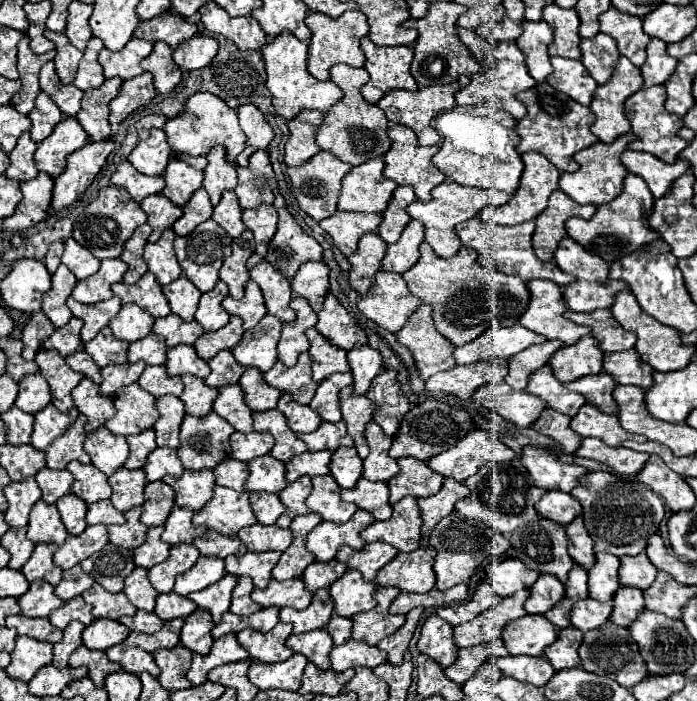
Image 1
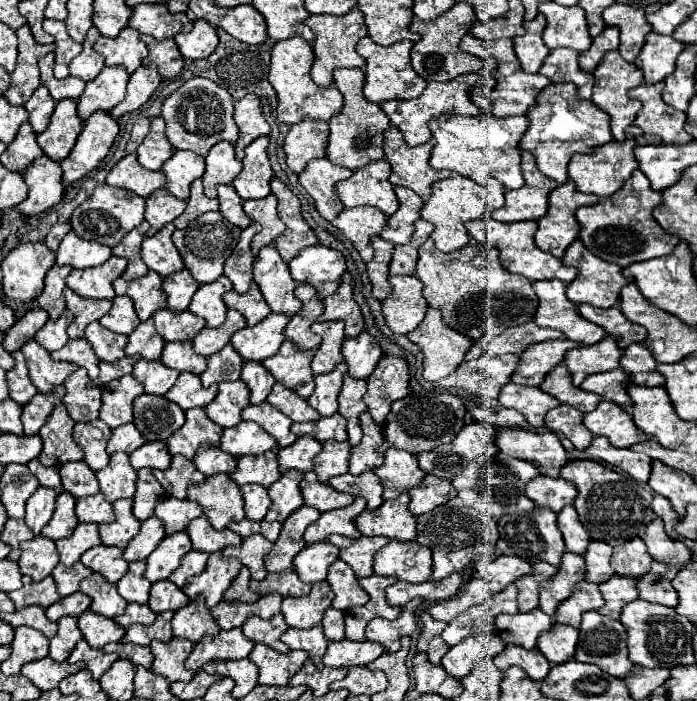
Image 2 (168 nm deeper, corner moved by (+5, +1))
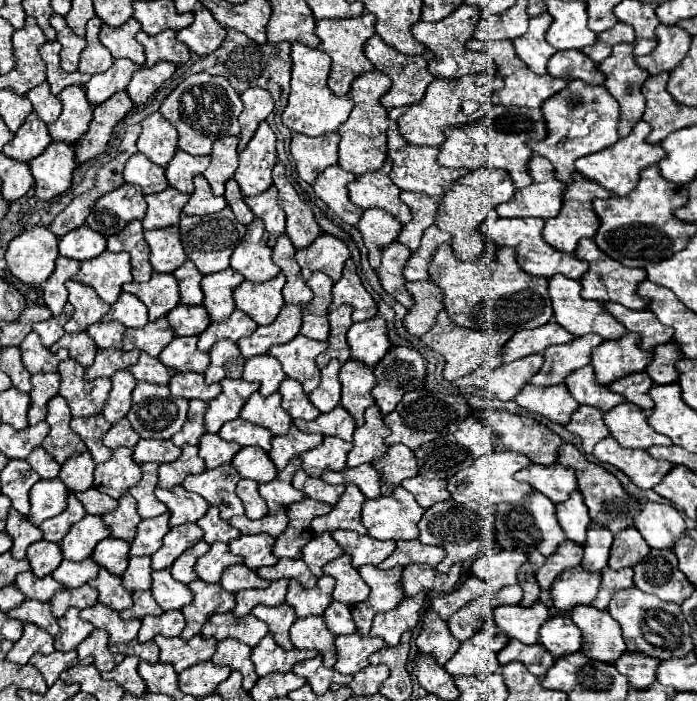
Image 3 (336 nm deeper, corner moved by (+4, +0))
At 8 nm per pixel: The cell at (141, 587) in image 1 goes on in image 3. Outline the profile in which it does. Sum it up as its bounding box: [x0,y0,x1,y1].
[123,557,151,593]

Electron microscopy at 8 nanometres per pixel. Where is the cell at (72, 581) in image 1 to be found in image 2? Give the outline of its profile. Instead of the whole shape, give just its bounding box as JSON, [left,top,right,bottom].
[52,562,92,596]

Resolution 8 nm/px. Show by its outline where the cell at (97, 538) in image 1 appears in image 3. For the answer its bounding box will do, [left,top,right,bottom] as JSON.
[59,515,109,561]

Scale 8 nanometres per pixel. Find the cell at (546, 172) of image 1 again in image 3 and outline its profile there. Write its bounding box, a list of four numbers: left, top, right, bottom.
[497,155,565,217]

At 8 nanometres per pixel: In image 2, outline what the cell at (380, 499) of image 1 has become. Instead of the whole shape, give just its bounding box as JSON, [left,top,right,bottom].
[328,470,382,510]

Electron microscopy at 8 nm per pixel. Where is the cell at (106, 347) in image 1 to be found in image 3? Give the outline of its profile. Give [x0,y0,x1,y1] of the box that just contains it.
[87,321,125,349]

